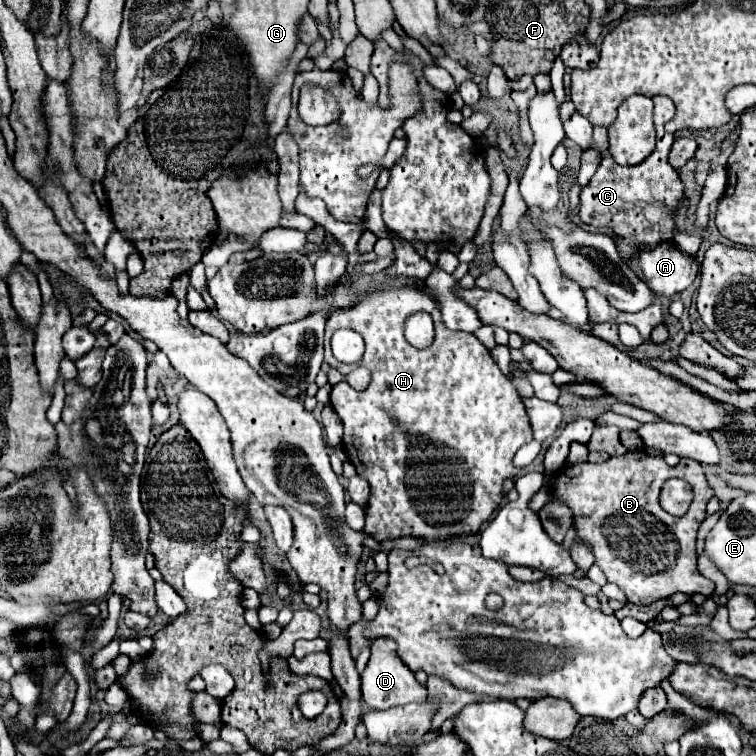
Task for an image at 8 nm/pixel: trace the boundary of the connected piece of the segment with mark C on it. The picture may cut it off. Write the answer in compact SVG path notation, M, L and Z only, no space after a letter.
M654 96L654 124L656 124L656 148L636 166L620 166L604 152L602 162L592 176L590 184L580 192L580 220L592 226L610 226L614 234L622 236L616 242L620 256L626 260L642 246L656 246L658 242L672 240L672 210L684 196L684 186L676 170L668 162L674 134L664 130L664 124L674 118L674 102L664 96Z

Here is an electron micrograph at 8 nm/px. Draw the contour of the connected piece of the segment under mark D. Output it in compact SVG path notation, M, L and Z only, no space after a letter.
M380 638L372 646L372 656L362 672L362 700L376 710L386 710L394 706L404 706L410 702L426 702L426 686L418 684L414 672L394 654L394 642Z

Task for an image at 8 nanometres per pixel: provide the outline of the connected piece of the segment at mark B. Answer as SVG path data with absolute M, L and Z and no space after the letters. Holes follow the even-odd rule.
M630 450L624 456L612 456L610 460L602 464L582 462L574 466L564 466L554 476L552 484L552 496L560 502L564 502L572 514L574 514L574 530L582 538L584 544L592 548L594 564L606 574L608 582L616 584L632 604L652 604L654 600L666 598L674 592L682 594L704 594L706 598L714 594L714 582L704 578L696 568L696 532L706 518L706 504L712 498L712 488L708 486L702 466L694 460L682 458L680 464L668 466L664 458L652 458L644 450ZM680 478L692 486L694 500L688 508L688 512L680 518L668 514L660 506L660 488L666 480Z

